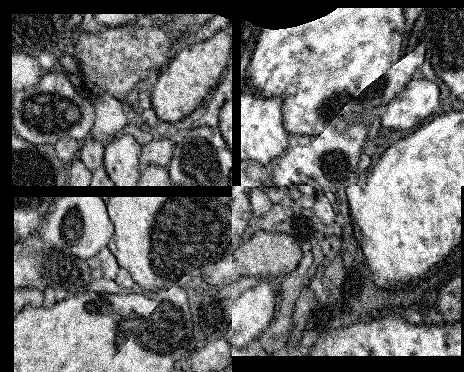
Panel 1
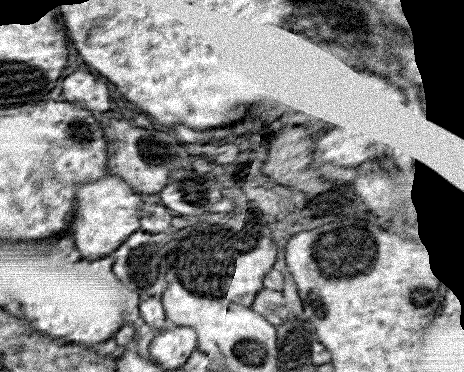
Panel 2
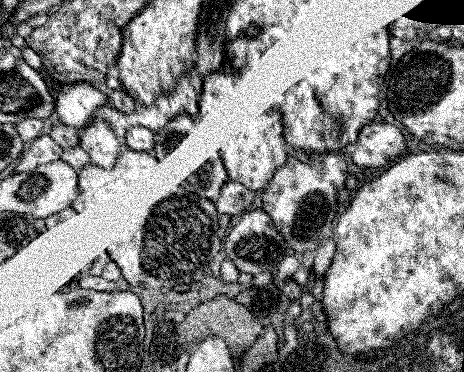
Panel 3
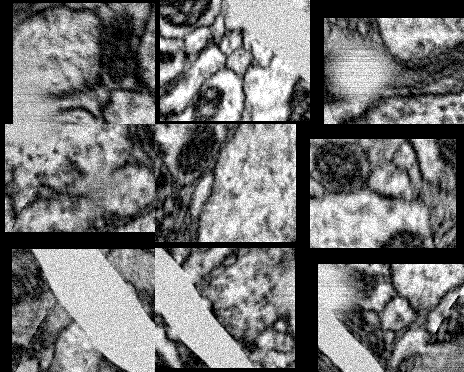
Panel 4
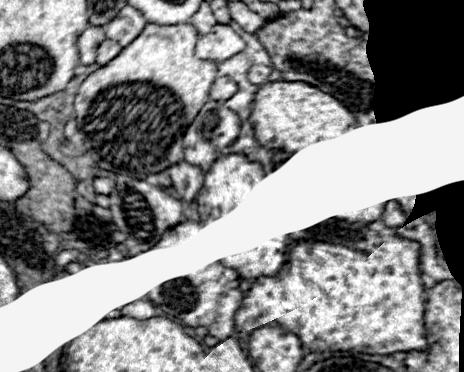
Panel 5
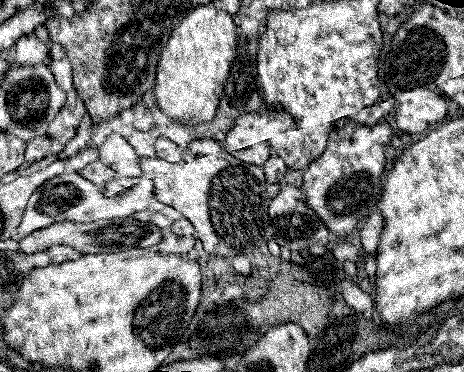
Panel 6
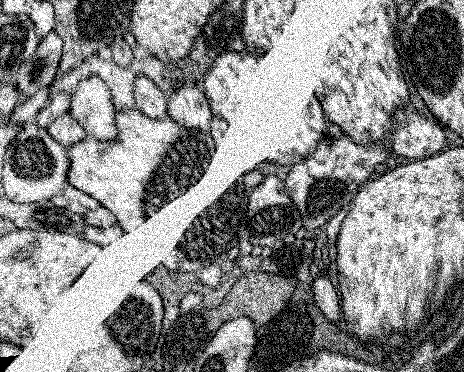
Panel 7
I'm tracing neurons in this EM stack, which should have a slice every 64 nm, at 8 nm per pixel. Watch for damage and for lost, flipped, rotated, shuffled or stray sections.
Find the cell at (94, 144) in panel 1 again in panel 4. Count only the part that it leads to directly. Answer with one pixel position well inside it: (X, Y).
(232, 41)

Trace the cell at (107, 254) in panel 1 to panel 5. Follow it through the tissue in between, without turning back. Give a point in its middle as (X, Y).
(126, 26)

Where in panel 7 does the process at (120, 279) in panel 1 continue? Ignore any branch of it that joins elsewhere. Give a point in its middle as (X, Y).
(104, 218)

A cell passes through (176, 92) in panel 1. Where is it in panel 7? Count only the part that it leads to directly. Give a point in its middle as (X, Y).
(173, 4)

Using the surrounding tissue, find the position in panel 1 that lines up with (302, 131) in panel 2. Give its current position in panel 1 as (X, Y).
(289, 270)

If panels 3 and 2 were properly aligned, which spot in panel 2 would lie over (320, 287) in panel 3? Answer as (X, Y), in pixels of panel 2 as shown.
(220, 131)

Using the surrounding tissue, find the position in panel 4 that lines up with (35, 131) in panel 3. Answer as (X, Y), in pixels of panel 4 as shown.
(205, 41)

